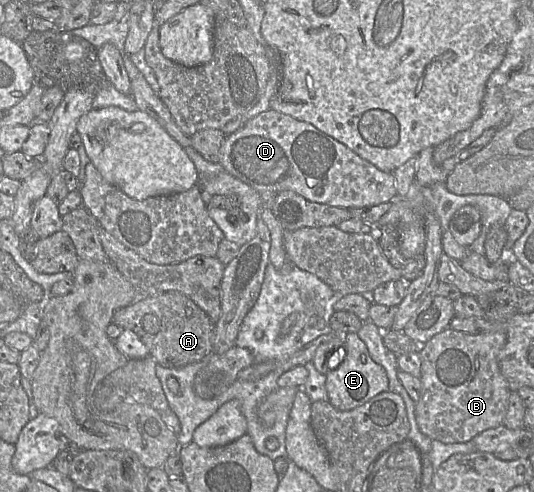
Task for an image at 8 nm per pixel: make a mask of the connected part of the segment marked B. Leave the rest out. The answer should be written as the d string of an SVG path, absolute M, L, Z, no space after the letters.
M496 323L494 332L486 334L468 334L446 328L434 335L420 347L422 385L421 394L415 402L415 418L420 431L431 440L445 444L471 441L485 430L503 425L509 404L509 393L513 388L500 371L499 352L507 340L506 323Z

